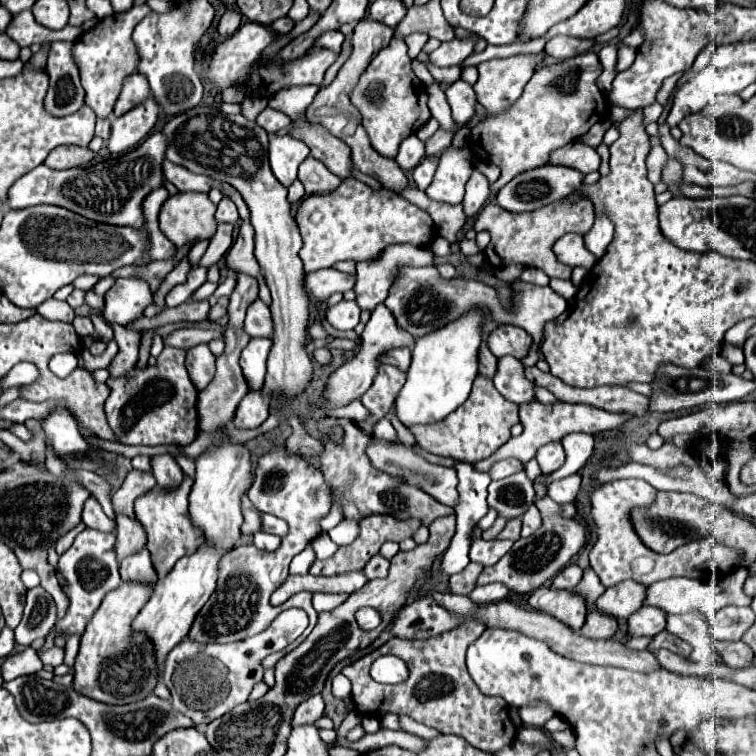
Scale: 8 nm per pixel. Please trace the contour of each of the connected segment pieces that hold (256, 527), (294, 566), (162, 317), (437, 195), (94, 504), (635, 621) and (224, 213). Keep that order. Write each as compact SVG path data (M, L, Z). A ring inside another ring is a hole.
M245 496L243 498L243 506L245 506L245 534L255 534L261 530L261 512L251 504L251 500Z
M311 542L305 546L303 552L299 552L291 562L291 574L307 574L313 564L313 546Z
M203 300L203 302L185 302L177 308L167 308L159 316L155 316L153 318L153 322L155 322L153 328L173 324L173 322L199 322L199 320L207 318L207 312L209 312L207 300Z
M449 148L441 156L435 178L425 190L429 198L447 202L447 204L461 204L463 194L465 194L465 184L473 172L473 166L467 154L469 154L467 150Z
M89 496L89 498L85 500L85 506L83 506L83 514L81 514L81 516L83 516L83 524L85 524L87 528L95 528L95 530L103 530L103 532L115 530L115 522L109 520L109 518L103 514L99 502L97 502L93 496Z
M641 606L635 614L629 616L629 636L657 636L665 630L667 612L655 606Z
M223 198L223 200L219 202L219 206L217 206L215 220L217 220L217 222L237 224L237 222L239 222L239 212L237 212L237 206L235 206L229 198Z

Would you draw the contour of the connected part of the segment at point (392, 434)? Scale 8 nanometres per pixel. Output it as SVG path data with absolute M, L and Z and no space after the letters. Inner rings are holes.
M381 418L379 422L375 422L375 426L373 426L373 436L375 438L381 438L381 440L393 440L393 442L401 442L399 440L399 436L397 436L397 432L395 432L395 428L391 426L391 422L387 420L387 418Z

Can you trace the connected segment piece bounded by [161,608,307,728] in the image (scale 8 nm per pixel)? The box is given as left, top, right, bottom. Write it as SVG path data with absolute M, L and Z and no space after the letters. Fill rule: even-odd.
M289 608L285 612L281 612L267 630L245 638L241 642L233 642L233 644L197 644L189 638L185 638L183 642L179 642L165 658L165 670L161 674L161 680L165 682L165 686L171 692L171 704L177 712L181 712L183 716L191 718L193 724L197 728L205 728L209 722L213 722L215 718L221 718L223 714L227 714L229 710L233 710L233 706L245 702L249 698L249 692L253 690L253 686L257 682L263 680L263 666L261 660L271 654L271 652L279 652L283 650L287 644L291 644L293 640L297 640L301 636L301 632L307 628L307 614L301 608Z

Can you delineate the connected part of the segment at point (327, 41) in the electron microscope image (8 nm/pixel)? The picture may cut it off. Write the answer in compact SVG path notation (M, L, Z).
M331 32L331 34L323 34L317 42L315 42L315 46L325 46L325 48L331 48L331 50L341 50L341 44L343 44L343 34L341 32Z

